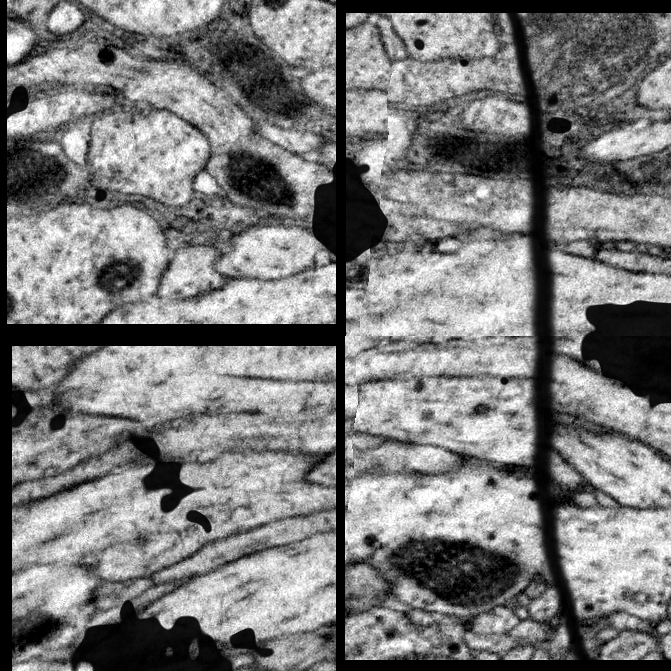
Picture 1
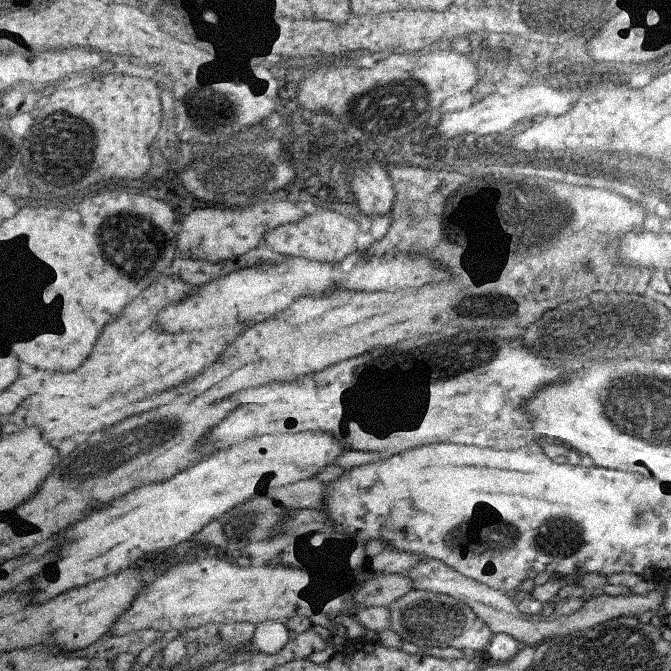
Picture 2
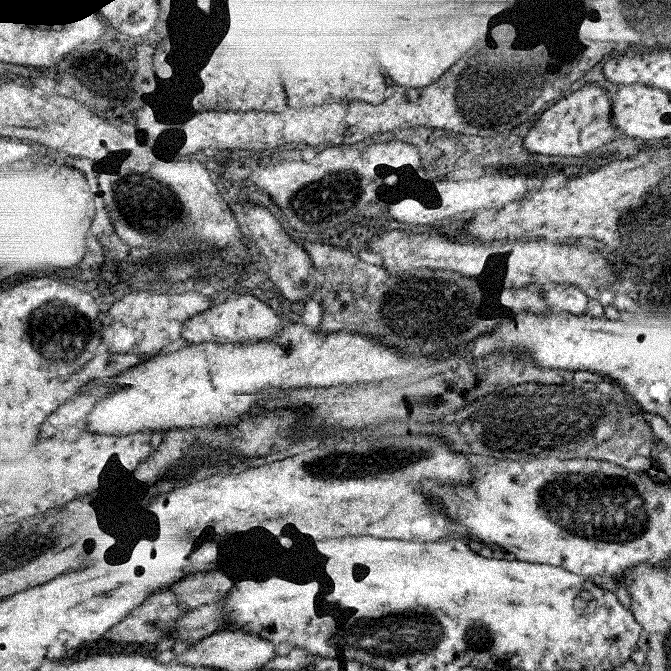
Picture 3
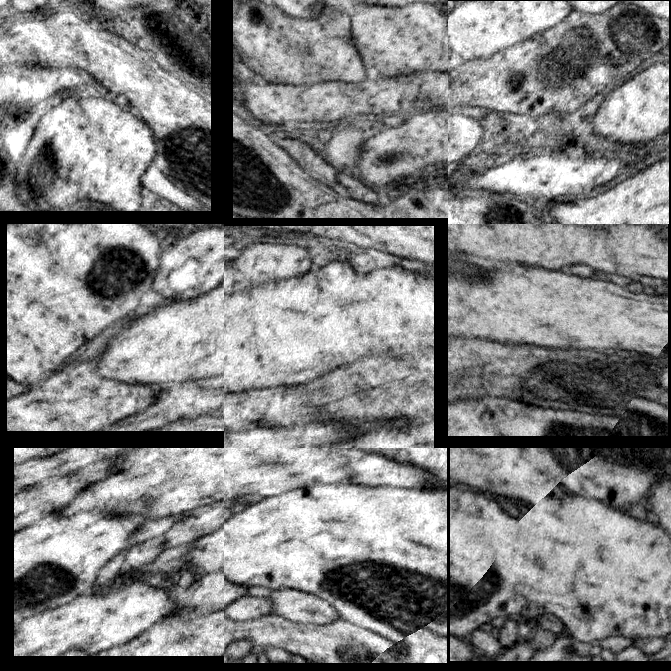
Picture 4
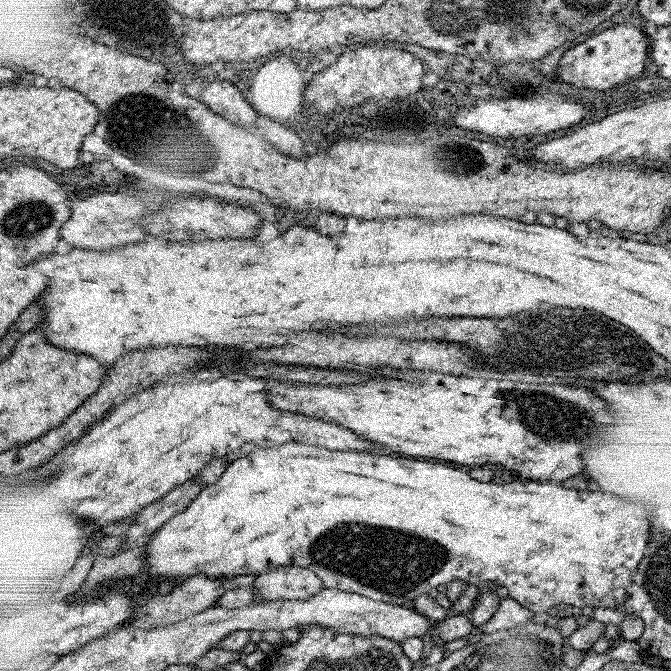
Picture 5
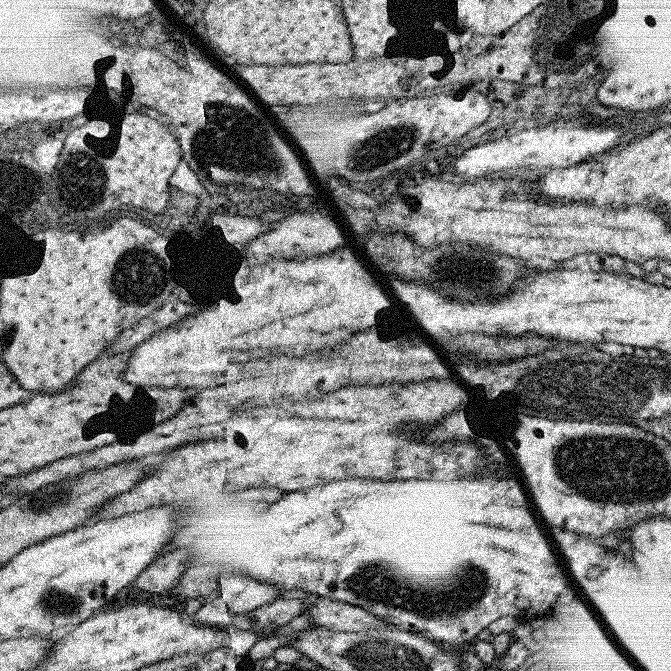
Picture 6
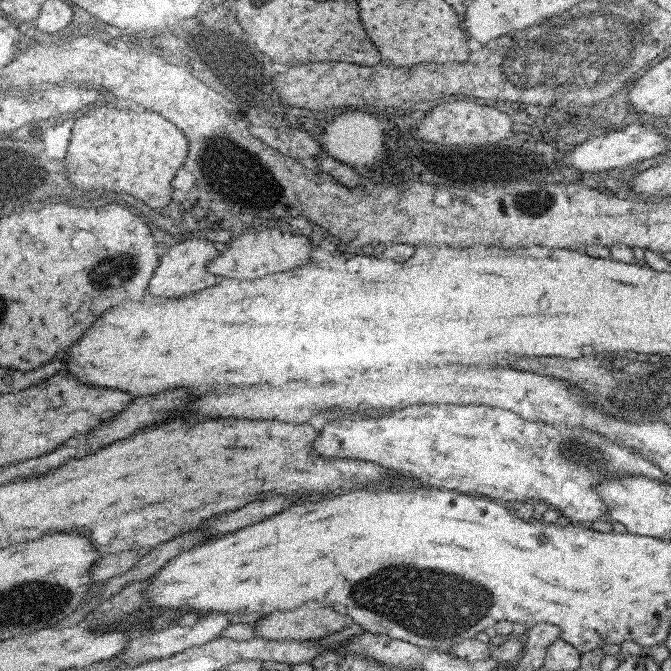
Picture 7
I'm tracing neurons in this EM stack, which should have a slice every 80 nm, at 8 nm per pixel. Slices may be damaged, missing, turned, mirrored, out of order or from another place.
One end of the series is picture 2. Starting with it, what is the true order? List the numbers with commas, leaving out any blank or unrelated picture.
2, 3, 6, 4, 5, 7, 1

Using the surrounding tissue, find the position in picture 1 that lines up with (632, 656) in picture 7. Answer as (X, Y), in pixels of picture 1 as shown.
(626, 631)

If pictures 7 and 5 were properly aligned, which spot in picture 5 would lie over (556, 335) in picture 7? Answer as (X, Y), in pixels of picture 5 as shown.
(487, 298)

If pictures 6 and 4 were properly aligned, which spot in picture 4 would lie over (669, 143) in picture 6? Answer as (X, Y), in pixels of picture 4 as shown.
(651, 181)

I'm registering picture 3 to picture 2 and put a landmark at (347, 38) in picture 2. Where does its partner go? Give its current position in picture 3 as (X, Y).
(279, 130)

